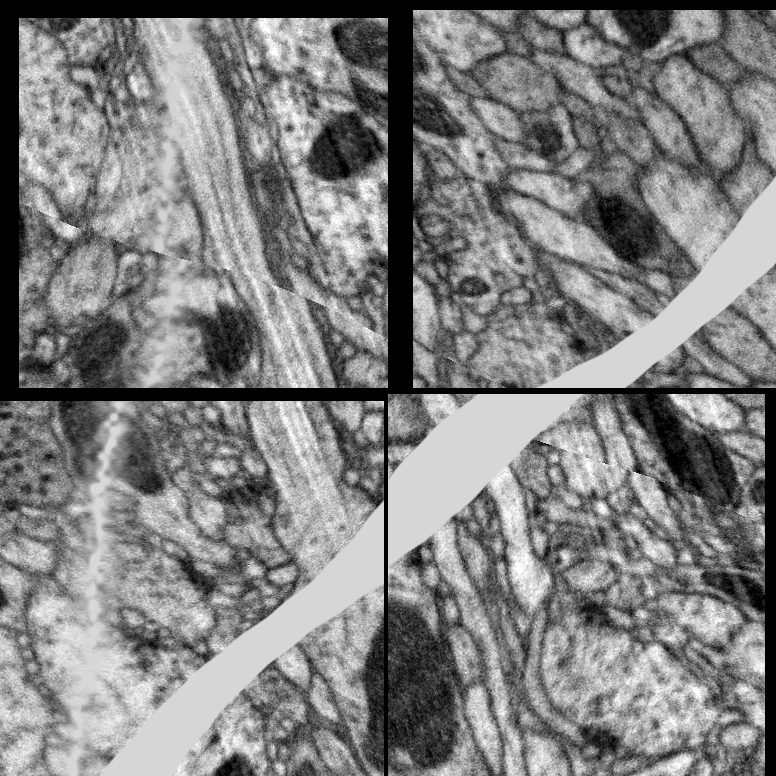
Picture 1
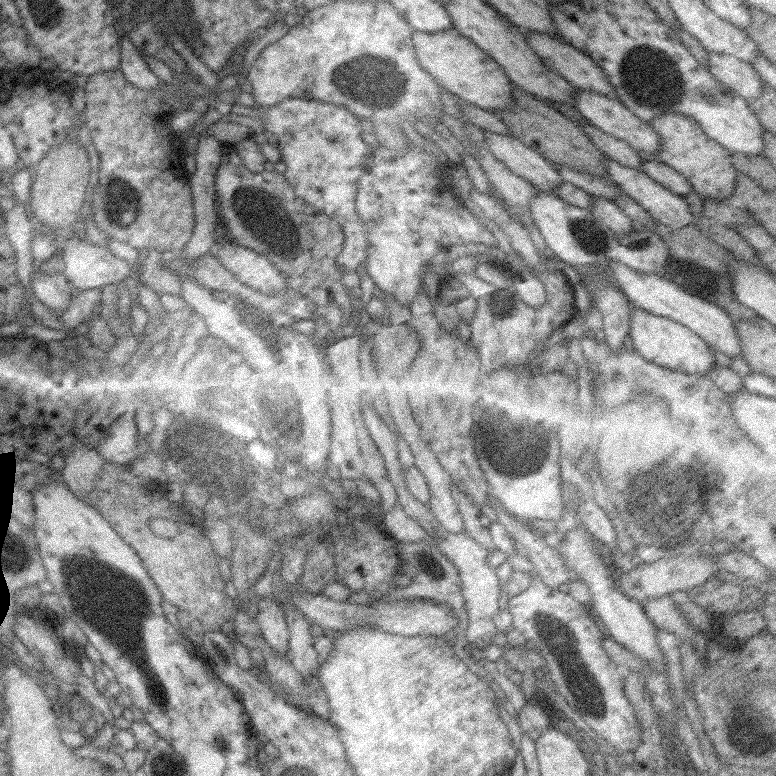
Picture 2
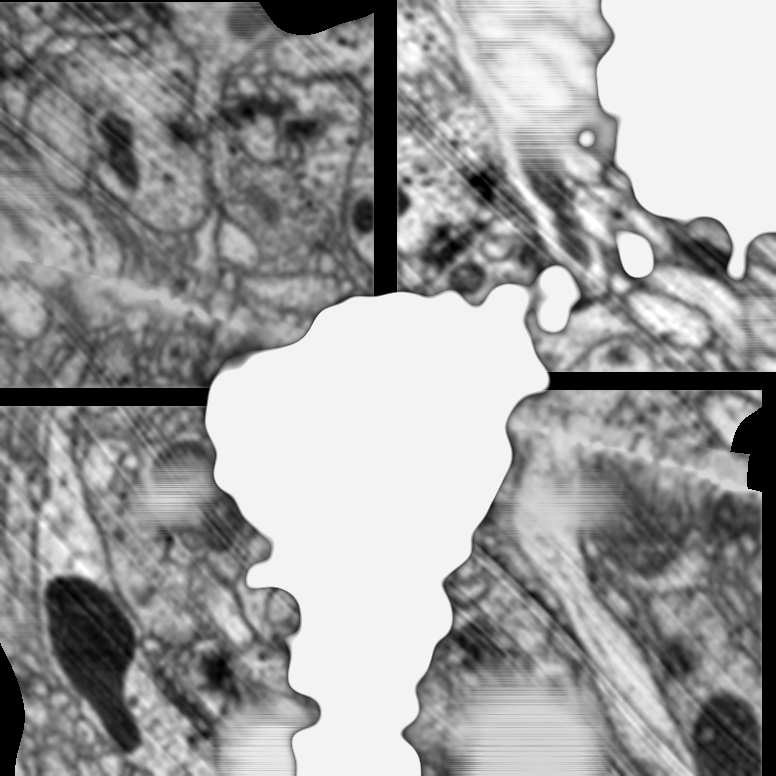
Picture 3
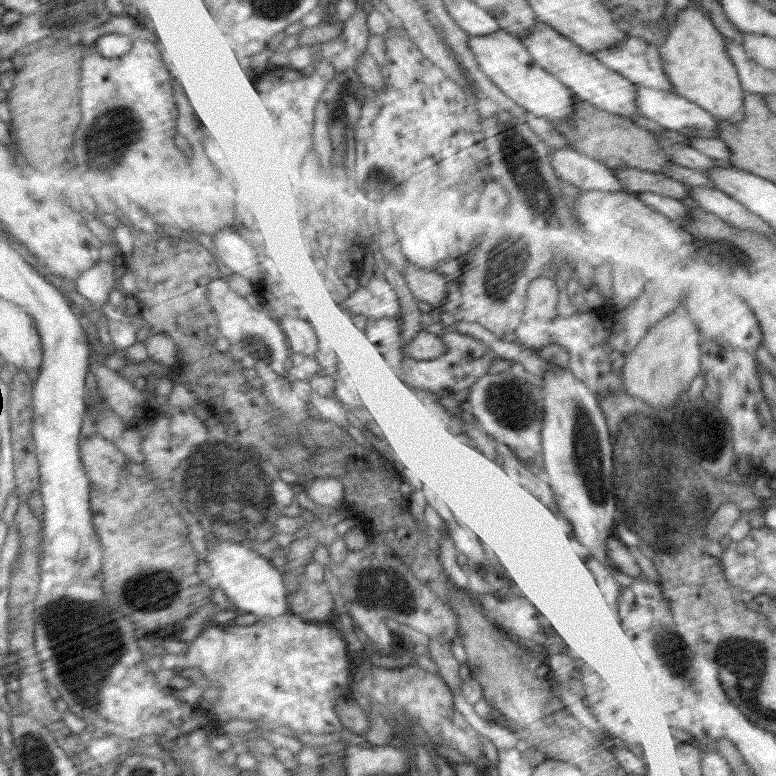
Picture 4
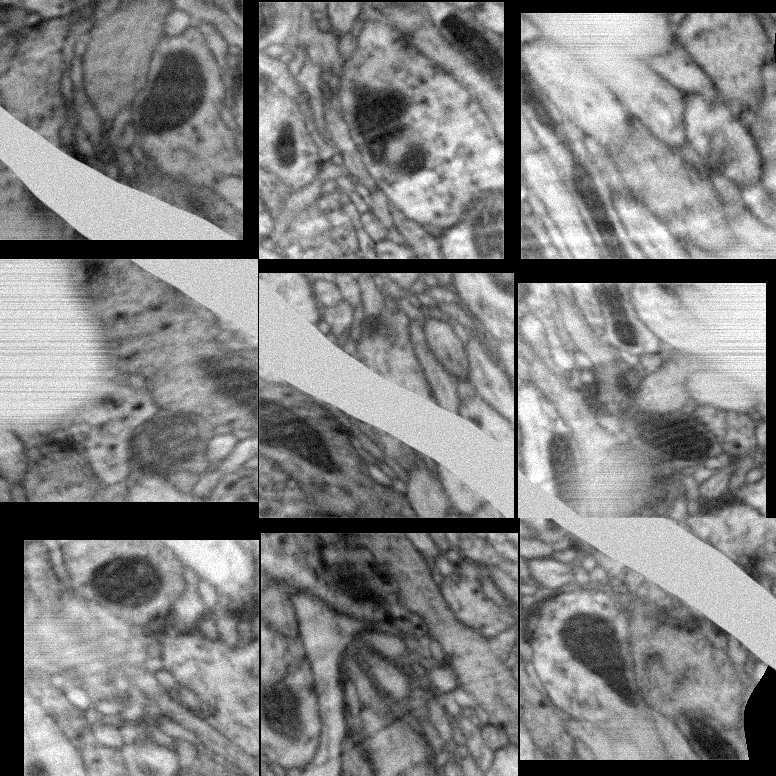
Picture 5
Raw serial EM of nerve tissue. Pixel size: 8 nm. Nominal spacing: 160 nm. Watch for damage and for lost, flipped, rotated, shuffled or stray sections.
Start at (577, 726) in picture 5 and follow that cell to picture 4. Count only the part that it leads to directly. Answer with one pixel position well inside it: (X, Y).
(686, 759)

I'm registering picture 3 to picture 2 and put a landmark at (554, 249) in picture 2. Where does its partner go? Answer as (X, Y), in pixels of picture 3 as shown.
(571, 224)

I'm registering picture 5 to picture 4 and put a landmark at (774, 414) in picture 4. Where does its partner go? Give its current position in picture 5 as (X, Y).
(749, 435)

